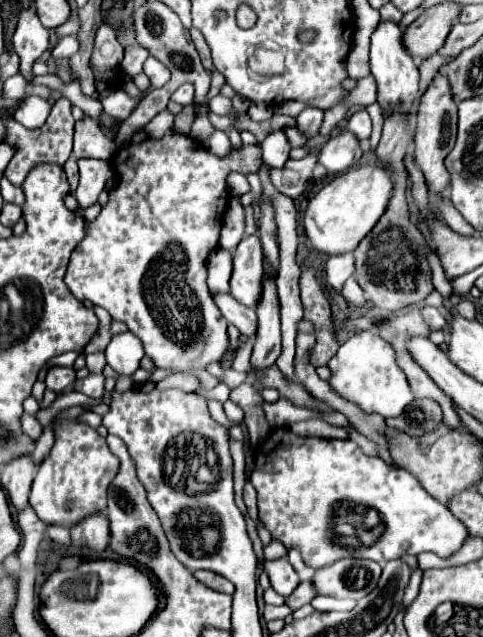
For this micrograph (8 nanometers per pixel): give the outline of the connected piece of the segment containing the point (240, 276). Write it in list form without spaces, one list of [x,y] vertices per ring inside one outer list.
[[[247,236],[239,242],[237,250],[233,252],[233,274],[231,274],[231,296],[255,308],[261,300],[263,292],[263,250],[257,236]]]

